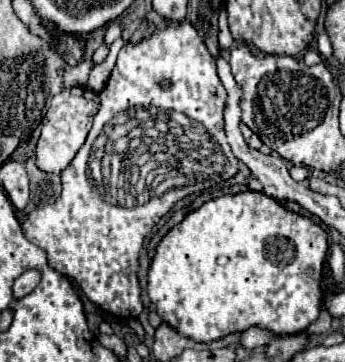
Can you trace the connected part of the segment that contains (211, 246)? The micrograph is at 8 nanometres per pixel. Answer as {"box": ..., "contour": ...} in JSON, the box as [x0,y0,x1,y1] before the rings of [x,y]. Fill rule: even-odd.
{"box":[147,191,329,343],"contour":[[[245,191],[221,195],[187,213],[181,223],[161,237],[147,275],[149,299],[163,323],[199,343],[209,343],[253,325],[265,327],[275,335],[297,335],[319,315],[321,271],[327,249],[329,235],[321,225],[287,211],[265,193]]]}

